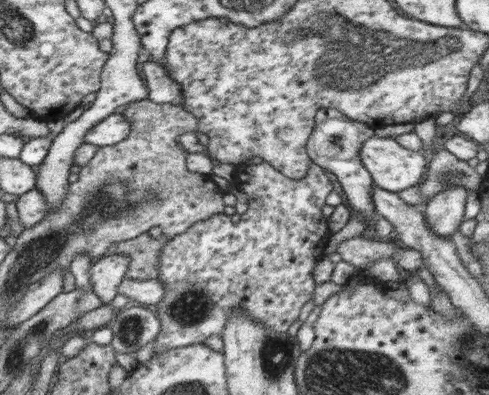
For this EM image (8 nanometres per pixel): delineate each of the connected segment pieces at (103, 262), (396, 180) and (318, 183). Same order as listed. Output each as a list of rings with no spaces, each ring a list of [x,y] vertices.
[[[114,252],[94,261],[90,269],[90,281],[92,291],[99,295],[100,300],[110,302],[116,296],[118,285],[125,279],[130,264],[131,259],[128,256]]]
[[[372,136],[362,144],[360,157],[364,167],[370,172],[374,185],[383,190],[399,193],[417,186],[427,174],[428,155],[403,148],[394,138]]]
[[[264,161],[262,164],[241,164],[235,168],[234,177],[240,190],[248,195],[249,207],[239,222],[232,222],[228,215],[218,213],[194,223],[188,231],[173,236],[163,247],[157,263],[157,279],[164,286],[164,297],[157,306],[162,329],[155,342],[135,352],[134,357],[140,363],[173,348],[203,344],[211,334],[221,335],[234,308],[246,312],[246,316],[267,328],[286,333],[298,319],[302,306],[313,297],[316,285],[313,272],[324,257],[324,246],[332,234],[327,225],[328,218],[322,214],[327,196],[334,191],[327,172],[312,164],[306,177],[293,180]]]

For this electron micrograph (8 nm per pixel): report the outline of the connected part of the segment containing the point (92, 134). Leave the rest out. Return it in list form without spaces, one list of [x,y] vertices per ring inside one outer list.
[[[112,114],[86,132],[85,144],[96,147],[110,147],[127,138],[131,131],[129,123],[122,114]]]

